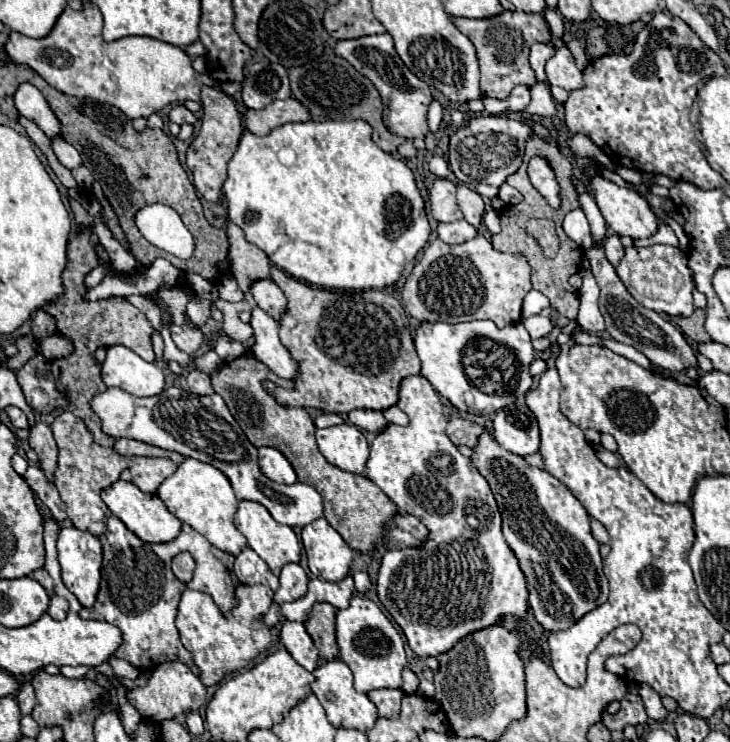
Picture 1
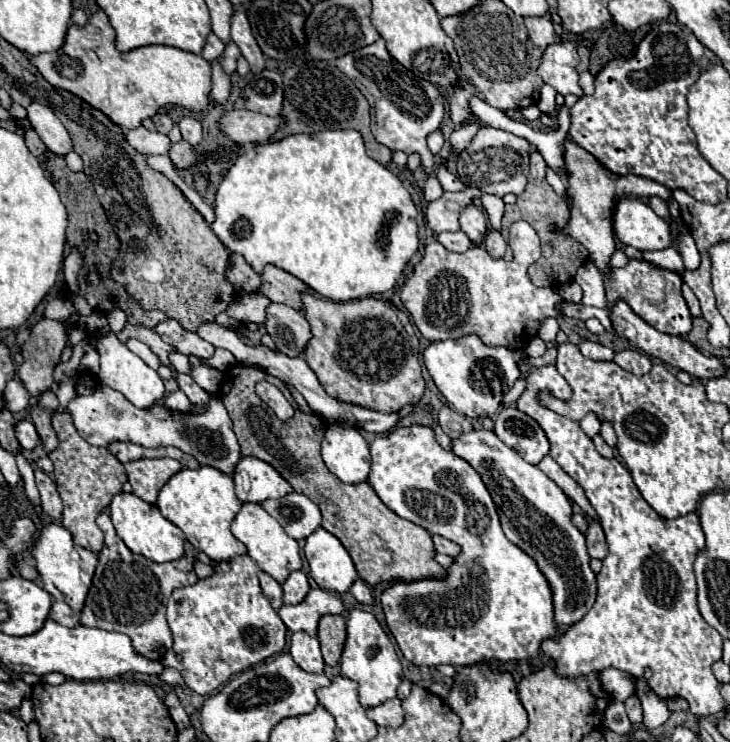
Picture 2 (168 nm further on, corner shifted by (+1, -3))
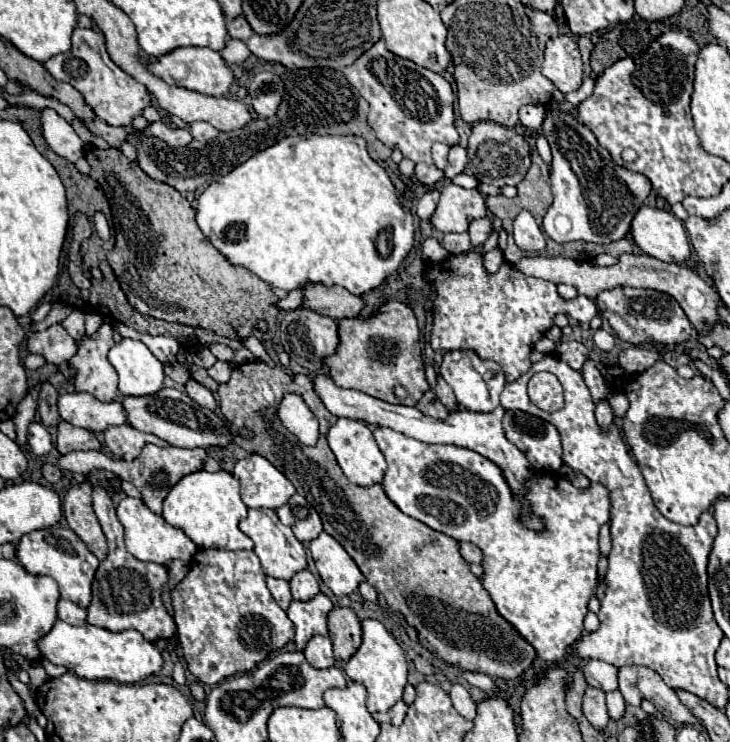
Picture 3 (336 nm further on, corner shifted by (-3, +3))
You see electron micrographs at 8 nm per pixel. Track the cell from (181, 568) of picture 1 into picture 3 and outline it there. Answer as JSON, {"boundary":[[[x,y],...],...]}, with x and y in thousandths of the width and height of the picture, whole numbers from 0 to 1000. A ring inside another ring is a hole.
{"boundary":[[[270,740],[259,756],[256,778],[234,799],[242,856],[251,869],[251,883],[259,904],[281,923],[297,923],[300,918],[322,910],[341,907],[371,880],[401,864],[404,845],[393,826],[377,813],[366,788],[355,751],[347,743],[305,743],[305,740]]]}

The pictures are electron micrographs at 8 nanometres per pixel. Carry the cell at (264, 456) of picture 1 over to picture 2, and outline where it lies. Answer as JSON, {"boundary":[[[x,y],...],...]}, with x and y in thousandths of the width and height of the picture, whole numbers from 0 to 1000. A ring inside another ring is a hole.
{"boundary":[[[333,616],[325,624],[319,648],[330,678],[358,678],[360,673],[379,673],[401,662],[368,624],[352,616]]]}

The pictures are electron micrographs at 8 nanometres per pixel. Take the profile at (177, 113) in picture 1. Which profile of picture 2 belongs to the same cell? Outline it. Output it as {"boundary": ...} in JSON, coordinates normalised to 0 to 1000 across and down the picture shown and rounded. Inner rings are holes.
{"boundary":[[[251,158],[242,168],[245,168],[248,182],[251,182],[251,187],[253,187],[256,193],[270,195],[270,193],[275,190],[275,179],[278,179],[278,174],[275,174],[275,166],[273,166],[270,160],[264,160],[264,158]]]}

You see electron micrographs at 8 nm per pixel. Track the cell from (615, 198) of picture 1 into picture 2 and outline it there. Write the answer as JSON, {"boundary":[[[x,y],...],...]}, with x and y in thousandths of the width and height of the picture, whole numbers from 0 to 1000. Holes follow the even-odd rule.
{"boundary":[[[851,265],[840,279],[840,311],[851,327],[875,338],[911,336],[922,327],[919,306],[873,265]]]}

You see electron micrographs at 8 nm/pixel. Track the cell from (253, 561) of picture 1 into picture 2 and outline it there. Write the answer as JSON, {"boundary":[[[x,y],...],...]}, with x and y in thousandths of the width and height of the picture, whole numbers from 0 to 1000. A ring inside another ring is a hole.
{"boundary":[[[360,770],[355,772],[355,783],[358,783],[358,794],[360,794],[360,799],[368,805],[374,821],[385,821],[385,815],[388,815],[385,788],[382,788],[374,778],[368,778],[366,772],[360,772]]]}

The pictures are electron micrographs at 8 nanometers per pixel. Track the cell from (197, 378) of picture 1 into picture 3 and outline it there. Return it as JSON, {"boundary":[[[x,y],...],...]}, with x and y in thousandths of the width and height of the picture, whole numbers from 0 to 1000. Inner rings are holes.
{"boundary":[[[259,511],[259,516],[253,519],[253,530],[256,530],[267,543],[273,543],[275,549],[284,549],[284,551],[295,551],[295,549],[297,549],[297,540],[295,540],[292,530],[289,530],[284,522],[278,522],[275,516],[270,516],[267,511]]]}

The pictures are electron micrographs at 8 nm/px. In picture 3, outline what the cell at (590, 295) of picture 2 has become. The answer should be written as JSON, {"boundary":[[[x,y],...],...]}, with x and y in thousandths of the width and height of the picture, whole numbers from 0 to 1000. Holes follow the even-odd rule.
{"boundary":[[[653,338],[615,344],[610,352],[590,357],[582,376],[593,384],[596,411],[590,468],[596,473],[651,473],[659,484],[684,489],[695,516],[708,513],[725,500],[725,476],[758,441],[763,422],[774,422],[793,435],[807,435],[818,425],[812,403],[793,398],[774,408],[774,403],[763,398],[760,381],[714,371],[714,365],[703,365],[700,357],[686,357],[678,371],[667,371],[662,346]]]}

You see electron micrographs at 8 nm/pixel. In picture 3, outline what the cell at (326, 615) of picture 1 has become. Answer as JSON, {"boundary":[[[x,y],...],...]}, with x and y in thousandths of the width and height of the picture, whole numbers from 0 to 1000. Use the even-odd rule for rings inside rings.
{"boundary":[[[459,818],[448,834],[459,888],[478,891],[495,869],[495,837],[481,818]]]}

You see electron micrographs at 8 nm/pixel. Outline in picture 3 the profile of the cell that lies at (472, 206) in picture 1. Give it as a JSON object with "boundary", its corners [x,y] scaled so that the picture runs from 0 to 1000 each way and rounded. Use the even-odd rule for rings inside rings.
{"boundary":[[[664,292],[664,295],[651,295],[651,298],[642,303],[642,317],[645,317],[648,333],[659,333],[659,330],[670,322],[673,311],[675,311],[673,295],[667,295],[667,292]]]}

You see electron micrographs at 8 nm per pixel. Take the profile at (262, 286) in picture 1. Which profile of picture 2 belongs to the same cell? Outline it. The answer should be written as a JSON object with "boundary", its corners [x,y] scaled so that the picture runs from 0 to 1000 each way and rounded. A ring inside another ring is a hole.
{"boundary":[[[371,408],[363,422],[366,430],[360,438],[377,460],[377,468],[396,481],[412,478],[415,468],[426,454],[421,430],[407,416],[393,414],[388,408]]]}

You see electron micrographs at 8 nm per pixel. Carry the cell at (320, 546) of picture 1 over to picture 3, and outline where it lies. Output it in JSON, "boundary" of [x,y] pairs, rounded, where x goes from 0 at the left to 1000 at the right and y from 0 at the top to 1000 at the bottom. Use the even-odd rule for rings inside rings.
{"boundary":[[[445,716],[423,732],[423,743],[432,753],[432,764],[442,780],[442,786],[462,802],[481,802],[500,778],[492,764],[484,759],[478,745]]]}

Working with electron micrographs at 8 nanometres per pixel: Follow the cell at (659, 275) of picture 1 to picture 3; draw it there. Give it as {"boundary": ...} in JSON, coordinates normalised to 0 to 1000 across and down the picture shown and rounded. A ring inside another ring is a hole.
{"boundary":[[[842,387],[834,392],[826,392],[818,398],[818,414],[823,425],[834,433],[837,443],[842,451],[864,462],[870,468],[875,465],[892,465],[892,462],[905,462],[905,465],[930,465],[944,457],[949,438],[944,435],[941,425],[930,414],[930,408],[911,398],[900,395],[895,389],[864,389],[864,387]]]}

